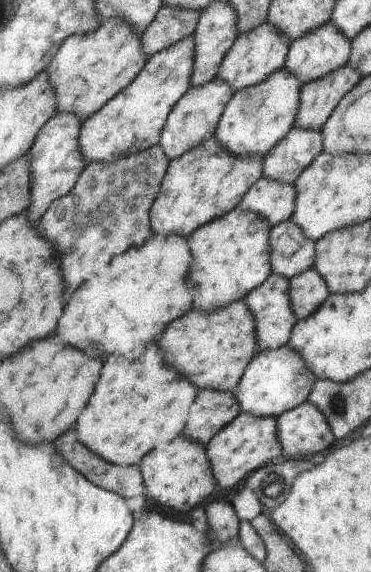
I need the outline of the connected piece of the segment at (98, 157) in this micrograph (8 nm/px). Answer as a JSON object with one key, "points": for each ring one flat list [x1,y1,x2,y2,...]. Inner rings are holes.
{"points":[[193,35,152,54,136,79,98,113,81,123,80,150,87,163,116,162,148,150,160,142,166,118,178,100,192,87,196,43]]}

